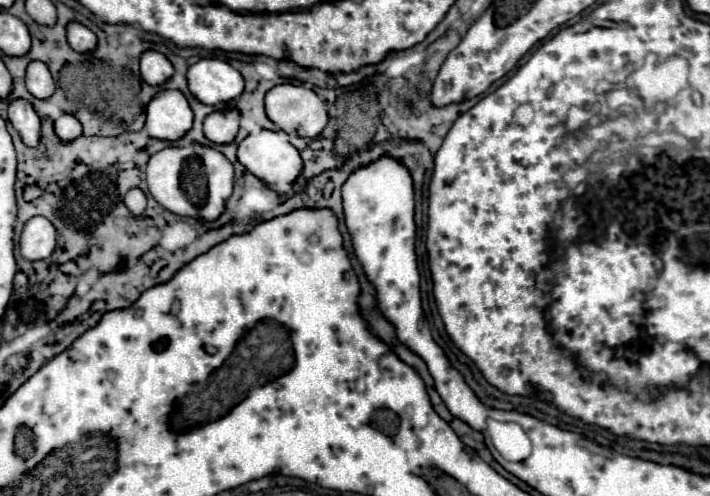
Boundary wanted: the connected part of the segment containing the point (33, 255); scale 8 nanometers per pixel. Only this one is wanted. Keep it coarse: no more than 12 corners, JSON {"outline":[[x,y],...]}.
{"outline":[[44,216],[26,222],[20,252],[26,260],[48,258],[56,228]]}

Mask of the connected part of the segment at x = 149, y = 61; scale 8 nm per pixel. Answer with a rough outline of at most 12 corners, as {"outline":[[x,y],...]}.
{"outline":[[156,50],[140,56],[140,74],[148,84],[164,84],[174,72]]}

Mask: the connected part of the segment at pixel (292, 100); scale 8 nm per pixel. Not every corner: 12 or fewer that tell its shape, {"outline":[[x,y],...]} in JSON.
{"outline":[[296,84],[266,92],[268,118],[292,136],[328,124],[322,98]]}

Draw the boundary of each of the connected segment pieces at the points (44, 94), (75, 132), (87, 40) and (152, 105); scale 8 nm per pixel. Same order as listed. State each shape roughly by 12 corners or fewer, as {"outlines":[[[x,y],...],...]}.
{"outlines":[[[44,62],[28,64],[26,88],[36,98],[54,94],[56,84]],[[72,114],[54,122],[56,134],[66,142],[82,136],[82,124]],[[80,22],[66,26],[68,44],[76,52],[96,48],[96,34]],[[160,90],[146,108],[144,130],[178,140],[192,126],[180,90]]]}

